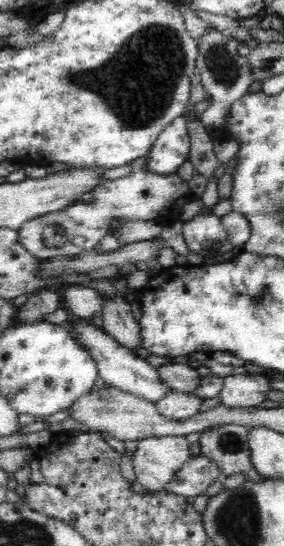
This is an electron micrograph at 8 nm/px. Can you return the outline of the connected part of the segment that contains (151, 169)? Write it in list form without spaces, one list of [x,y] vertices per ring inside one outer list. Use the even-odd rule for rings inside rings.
[[[180,115],[160,132],[154,145],[146,153],[146,173],[176,174],[177,169],[189,159],[190,136],[184,115]]]

